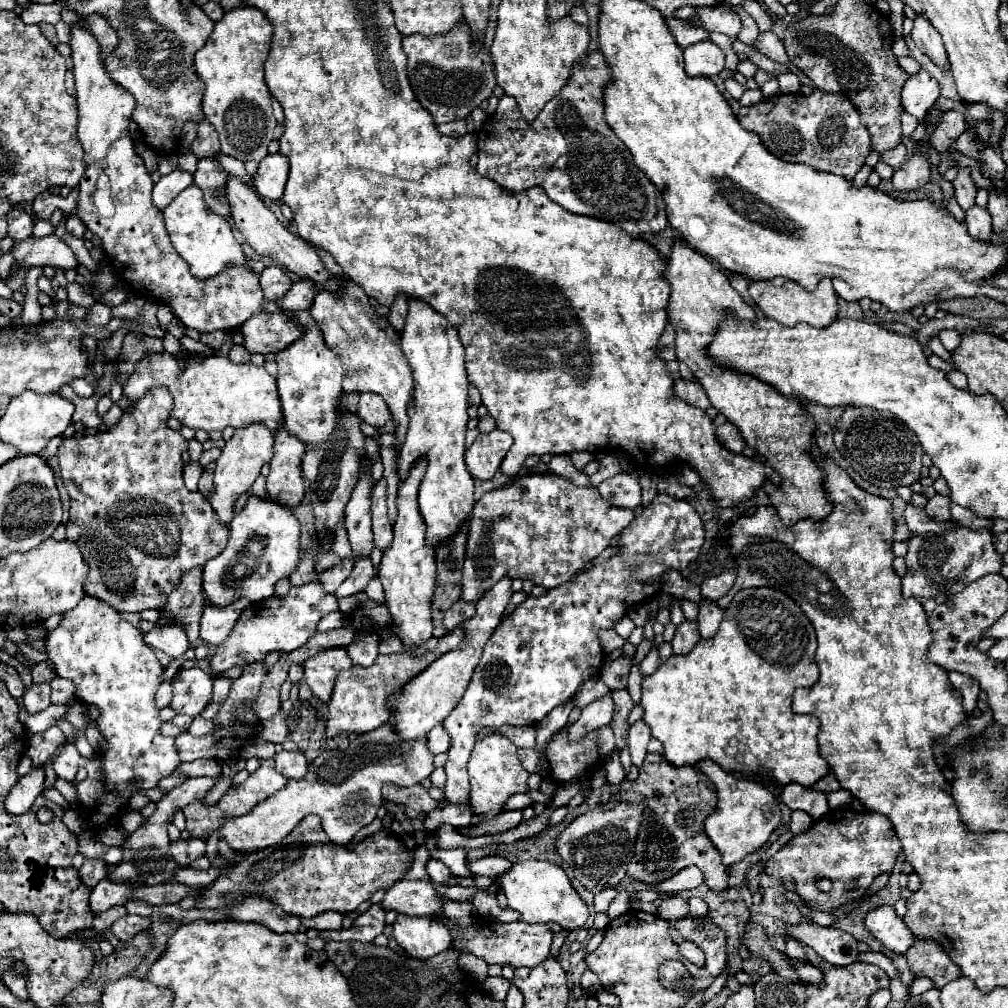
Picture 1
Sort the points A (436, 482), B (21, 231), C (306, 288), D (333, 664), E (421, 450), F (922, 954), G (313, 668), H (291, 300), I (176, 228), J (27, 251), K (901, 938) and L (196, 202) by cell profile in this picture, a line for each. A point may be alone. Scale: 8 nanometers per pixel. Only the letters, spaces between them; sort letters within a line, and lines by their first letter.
A E
B
C H
D G
F
I L
J
K

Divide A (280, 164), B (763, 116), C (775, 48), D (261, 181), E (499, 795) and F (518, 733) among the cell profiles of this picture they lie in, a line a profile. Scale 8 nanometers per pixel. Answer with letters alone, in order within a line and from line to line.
A D
B
C
E
F

